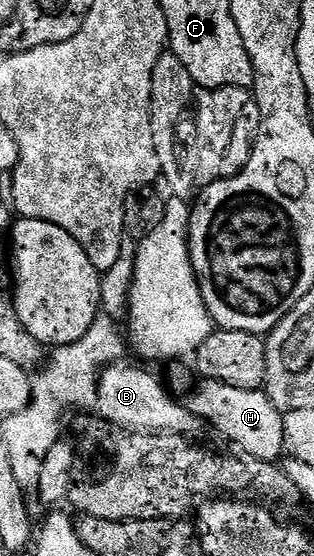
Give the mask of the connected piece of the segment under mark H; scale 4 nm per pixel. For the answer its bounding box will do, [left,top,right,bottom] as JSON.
[187,379,286,462]

